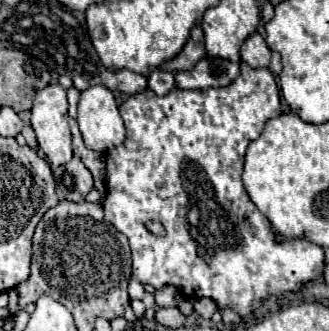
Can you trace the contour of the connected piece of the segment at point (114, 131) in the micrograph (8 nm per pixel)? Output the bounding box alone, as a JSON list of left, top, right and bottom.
[76,85,126,151]

